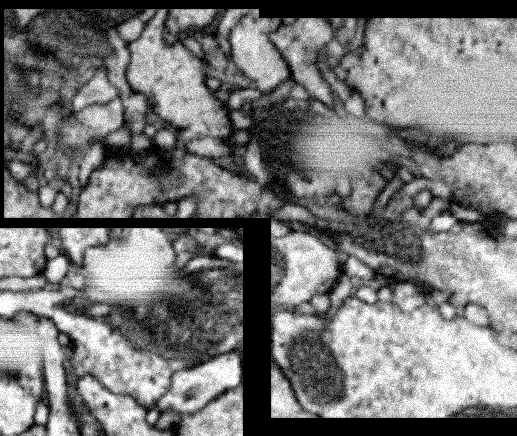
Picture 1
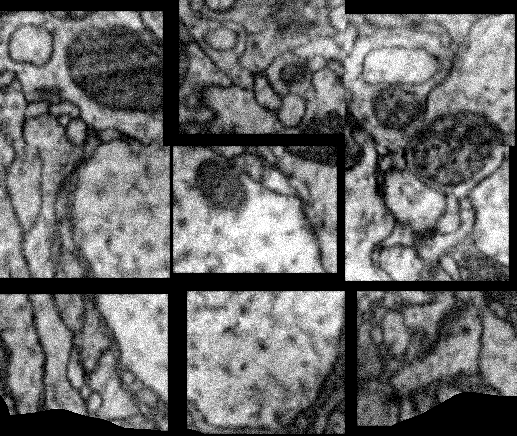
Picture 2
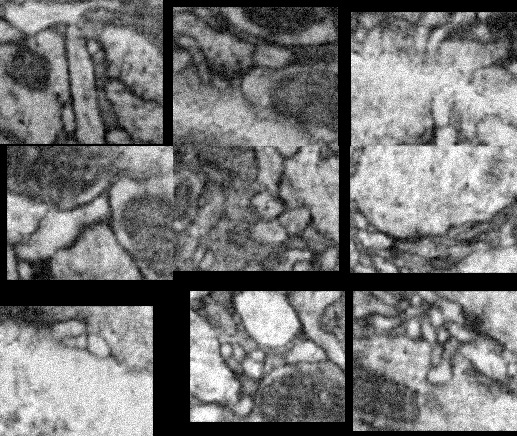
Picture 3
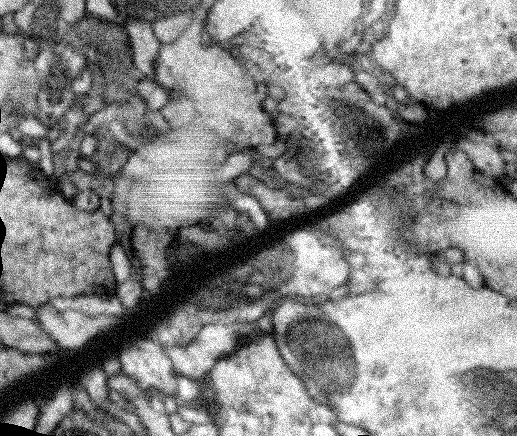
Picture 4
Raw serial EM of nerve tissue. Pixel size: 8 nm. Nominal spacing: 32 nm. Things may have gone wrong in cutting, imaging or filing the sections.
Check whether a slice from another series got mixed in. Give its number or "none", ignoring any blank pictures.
2

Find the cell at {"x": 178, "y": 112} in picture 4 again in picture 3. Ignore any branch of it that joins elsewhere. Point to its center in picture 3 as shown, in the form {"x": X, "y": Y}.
{"x": 296, "y": 221}

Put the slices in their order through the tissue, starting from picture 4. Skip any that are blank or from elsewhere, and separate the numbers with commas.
4, 3, 1

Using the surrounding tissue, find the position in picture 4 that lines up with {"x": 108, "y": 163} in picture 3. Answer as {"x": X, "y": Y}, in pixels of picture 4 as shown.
{"x": 273, "y": 286}

